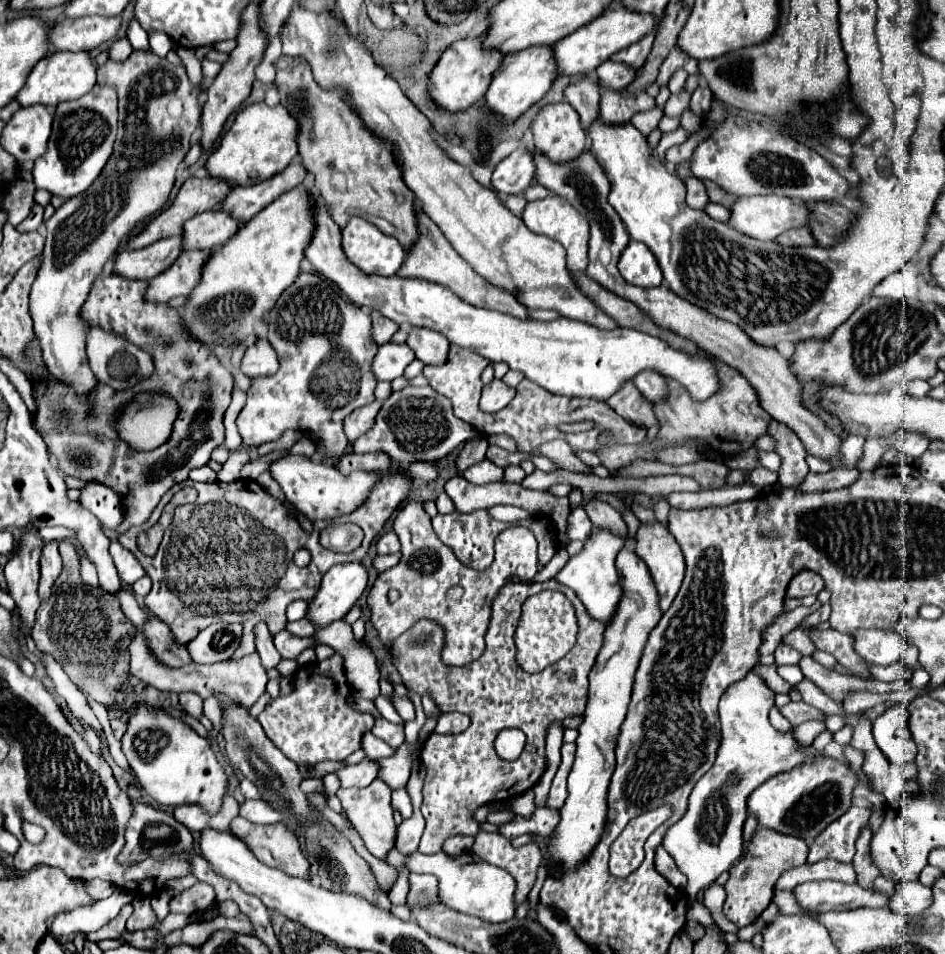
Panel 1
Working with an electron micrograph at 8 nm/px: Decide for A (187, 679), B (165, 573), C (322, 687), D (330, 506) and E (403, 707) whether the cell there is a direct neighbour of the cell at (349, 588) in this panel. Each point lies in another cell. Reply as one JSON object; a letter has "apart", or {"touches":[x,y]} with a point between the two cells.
{"A":"apart","B":{"touches":[327,571]},"C":"apart","D":"apart","E":"apart"}

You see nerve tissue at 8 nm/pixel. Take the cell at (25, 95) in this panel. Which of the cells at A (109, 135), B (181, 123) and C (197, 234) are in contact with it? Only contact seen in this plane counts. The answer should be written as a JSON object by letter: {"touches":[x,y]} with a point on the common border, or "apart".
{"A":{"touches":[75,99]},"B":{"touches":[96,74]},"C":"apart"}

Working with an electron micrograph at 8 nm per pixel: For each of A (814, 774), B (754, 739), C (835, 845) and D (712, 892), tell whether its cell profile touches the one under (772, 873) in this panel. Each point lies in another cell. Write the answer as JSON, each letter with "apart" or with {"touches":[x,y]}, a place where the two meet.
{"A":{"touches":[784,833]},"B":{"touches":[734,863]},"C":{"touches":[808,852]},"D":{"touches":[723,909]}}

